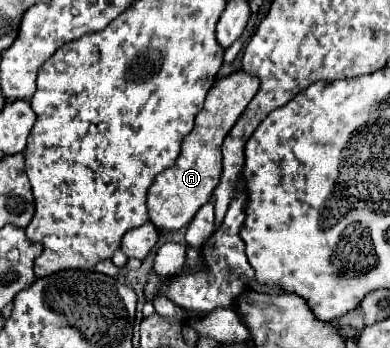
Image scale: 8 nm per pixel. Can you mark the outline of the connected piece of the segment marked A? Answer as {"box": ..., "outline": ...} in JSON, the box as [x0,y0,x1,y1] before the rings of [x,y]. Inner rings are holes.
{"box":[147,70,259,230],"outline":[[[243,70],[233,72],[215,82],[205,98],[203,110],[195,118],[195,128],[185,136],[181,144],[181,154],[175,164],[163,170],[149,188],[147,206],[149,206],[149,220],[159,230],[179,230],[187,226],[197,210],[207,204],[213,196],[215,186],[221,178],[221,144],[241,112],[247,108],[249,100],[257,94],[259,80],[253,74]]]}

